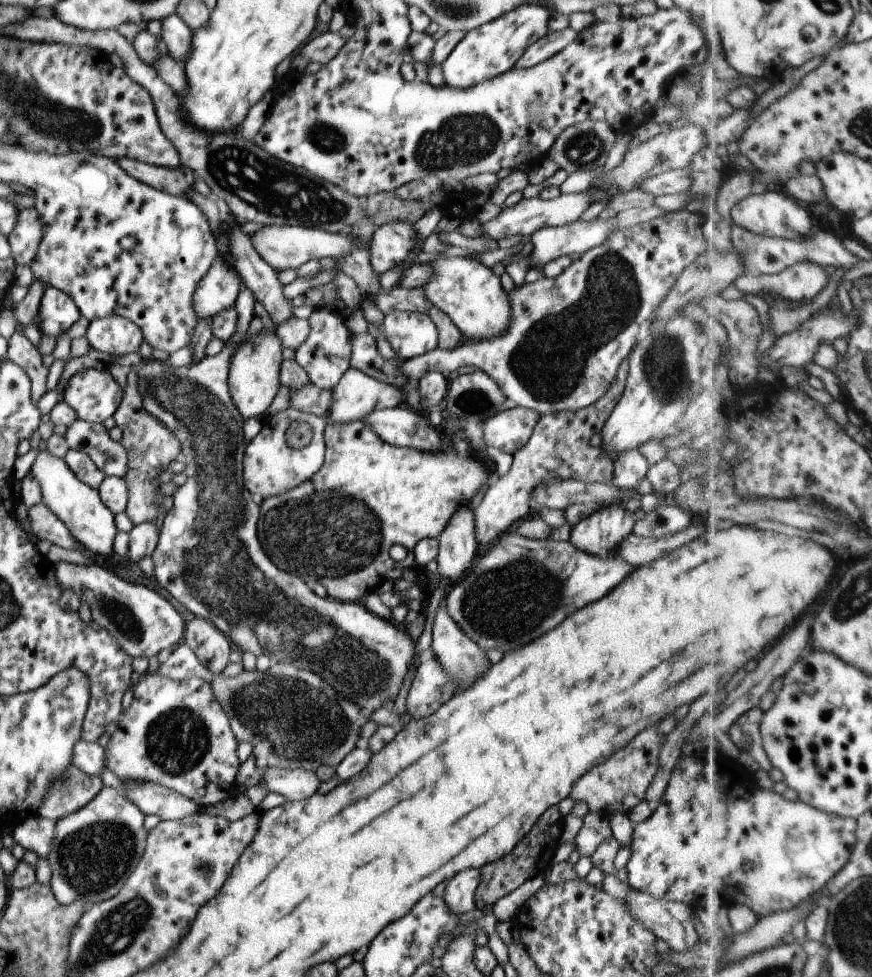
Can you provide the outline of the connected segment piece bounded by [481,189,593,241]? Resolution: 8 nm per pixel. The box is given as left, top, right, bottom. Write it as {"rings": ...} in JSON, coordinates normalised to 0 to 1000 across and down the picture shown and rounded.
{"rings":[[[674,194],[669,198],[647,198],[636,204],[623,204],[610,202],[599,204],[587,212],[578,211],[575,217],[563,225],[552,229],[555,242],[562,242],[567,246],[576,246],[583,242],[600,242],[604,244],[611,237],[626,232],[643,232],[663,226],[679,208],[680,197]]]}

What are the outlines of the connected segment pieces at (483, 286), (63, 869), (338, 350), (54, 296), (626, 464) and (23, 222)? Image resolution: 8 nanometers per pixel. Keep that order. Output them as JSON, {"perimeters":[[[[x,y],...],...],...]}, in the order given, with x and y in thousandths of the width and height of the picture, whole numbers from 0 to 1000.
{"perimeters":[[[[541,263],[511,264],[493,268],[497,281],[486,297],[497,313],[510,319],[525,335],[531,349],[549,349],[576,342],[586,329],[584,301],[573,291],[573,284]]],[[[117,806],[96,827],[63,840],[63,858],[53,879],[58,890],[56,906],[70,926],[94,919],[102,927],[138,913],[169,865],[165,835],[132,808]]],[[[359,316],[353,325],[356,340],[347,352],[338,358],[338,367],[351,379],[356,391],[368,398],[382,398],[403,376],[403,344],[397,337],[392,320],[381,316]]],[[[55,292],[48,302],[42,323],[48,344],[67,345],[93,324],[93,319],[75,299]]],[[[720,462],[706,471],[701,494],[712,501],[727,501],[739,489],[745,476],[733,464]]],[[[40,212],[22,216],[18,231],[8,245],[17,270],[34,272],[49,246],[49,226]]]]}

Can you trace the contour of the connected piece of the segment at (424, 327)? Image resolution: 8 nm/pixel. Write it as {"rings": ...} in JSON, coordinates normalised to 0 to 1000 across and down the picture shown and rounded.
{"rings":[[[451,317],[440,322],[438,339],[460,369],[502,355],[502,339],[489,320]]]}

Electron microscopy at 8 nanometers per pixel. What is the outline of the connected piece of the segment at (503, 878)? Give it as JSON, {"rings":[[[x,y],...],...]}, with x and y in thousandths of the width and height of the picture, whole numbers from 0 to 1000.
{"rings":[[[639,825],[628,827],[611,843],[610,850],[589,866],[587,872],[549,887],[550,903],[545,913],[545,923],[550,921],[556,926],[565,927],[570,921],[578,919],[578,917],[592,911],[594,907],[599,907],[603,901],[626,895],[633,886],[635,872],[644,863],[647,842],[648,836],[642,833]]]}

